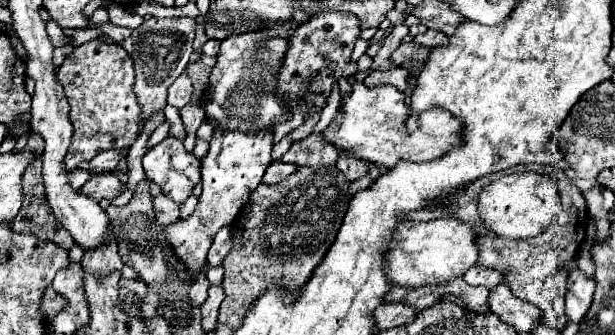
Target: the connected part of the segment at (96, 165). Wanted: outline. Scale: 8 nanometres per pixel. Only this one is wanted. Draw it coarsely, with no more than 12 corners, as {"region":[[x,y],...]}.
{"region":[[128,148],[102,152],[90,160],[90,174],[112,172]]}

